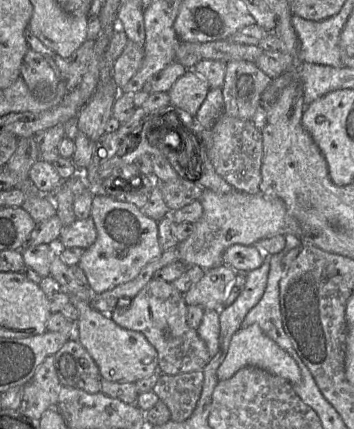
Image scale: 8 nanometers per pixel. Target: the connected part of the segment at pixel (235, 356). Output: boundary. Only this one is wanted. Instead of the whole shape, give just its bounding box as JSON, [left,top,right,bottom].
[217,324,301,386]

